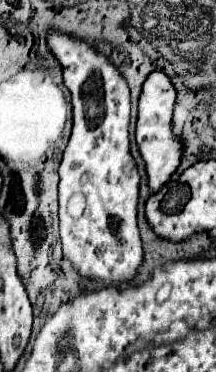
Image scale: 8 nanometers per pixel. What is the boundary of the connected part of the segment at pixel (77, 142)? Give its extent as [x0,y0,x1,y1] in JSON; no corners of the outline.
[47,30,143,282]

